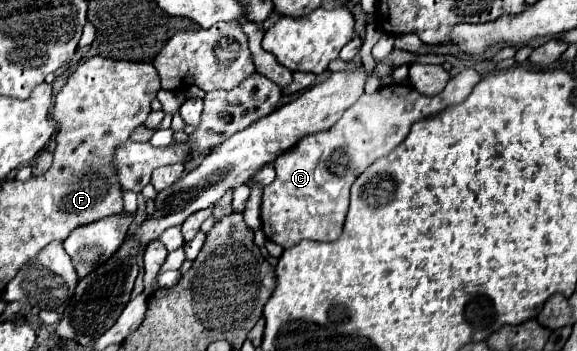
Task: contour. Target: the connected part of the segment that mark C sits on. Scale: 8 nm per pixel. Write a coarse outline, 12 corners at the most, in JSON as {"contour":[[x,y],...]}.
{"contour":[[481,74],[437,96],[363,94],[327,132],[275,160],[267,240],[341,236],[349,188],[411,124],[463,102]]}

